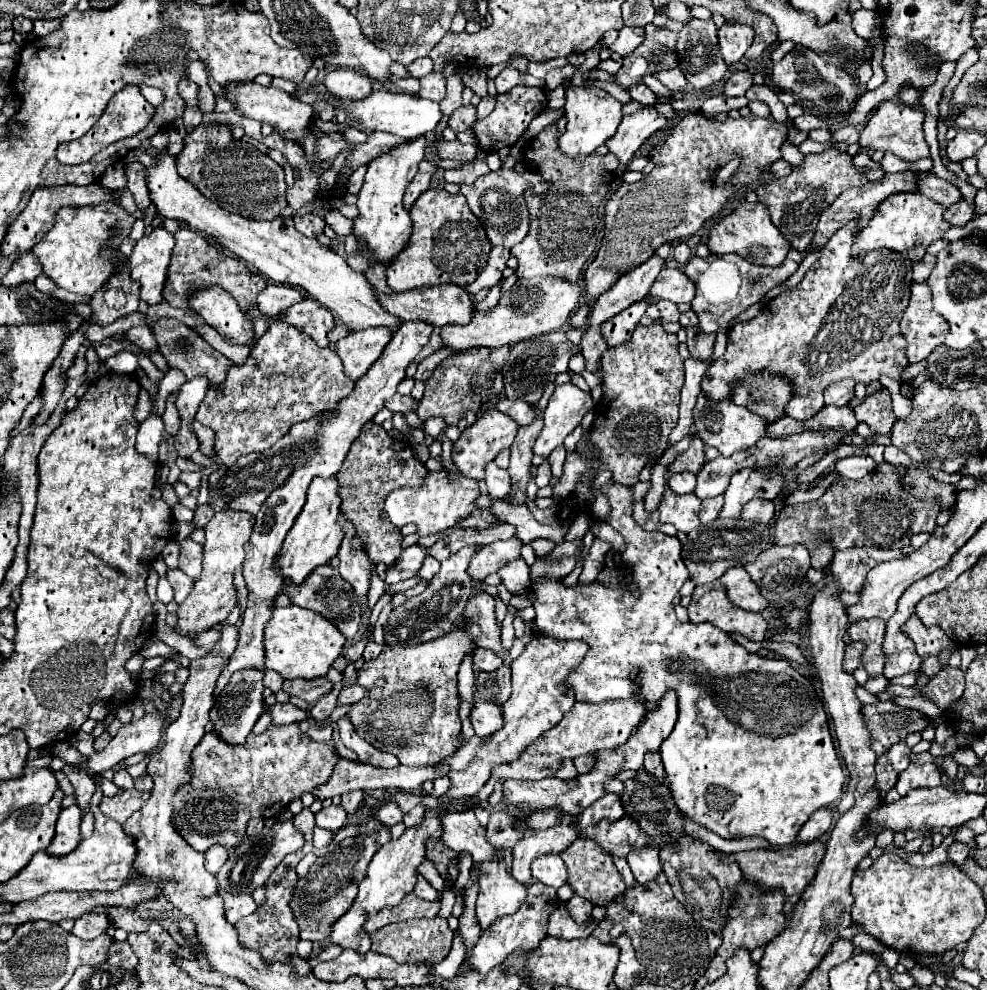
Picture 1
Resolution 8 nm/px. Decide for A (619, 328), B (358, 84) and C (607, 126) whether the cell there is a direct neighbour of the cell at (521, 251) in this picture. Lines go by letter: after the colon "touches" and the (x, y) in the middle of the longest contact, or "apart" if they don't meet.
A: apart
B: apart
C: touches (568, 154)

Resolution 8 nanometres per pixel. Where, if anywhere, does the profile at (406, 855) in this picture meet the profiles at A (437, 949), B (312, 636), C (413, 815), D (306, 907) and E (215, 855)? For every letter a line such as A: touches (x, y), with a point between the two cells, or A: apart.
A: touches (371, 941)
B: apart
C: touches (419, 823)
D: touches (357, 889)
E: apart

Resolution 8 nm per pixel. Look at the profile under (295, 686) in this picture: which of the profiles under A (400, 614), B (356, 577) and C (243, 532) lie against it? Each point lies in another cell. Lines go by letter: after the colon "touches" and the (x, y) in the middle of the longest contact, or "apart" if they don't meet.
A: apart
B: apart
C: apart

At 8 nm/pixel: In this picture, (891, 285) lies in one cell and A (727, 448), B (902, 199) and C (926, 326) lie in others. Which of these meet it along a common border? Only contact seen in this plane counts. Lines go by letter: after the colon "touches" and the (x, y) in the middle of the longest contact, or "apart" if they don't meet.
A: touches (714, 401)
B: touches (877, 249)
C: touches (899, 325)

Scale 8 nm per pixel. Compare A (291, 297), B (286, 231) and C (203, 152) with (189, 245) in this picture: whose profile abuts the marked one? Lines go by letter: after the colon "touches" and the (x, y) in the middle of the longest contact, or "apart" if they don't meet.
A: touches (261, 291)
B: touches (252, 268)
C: apart

